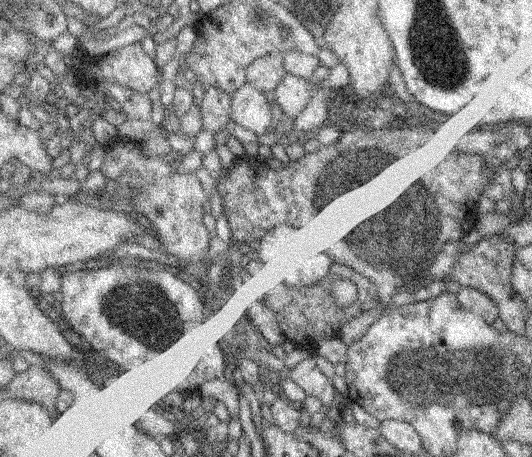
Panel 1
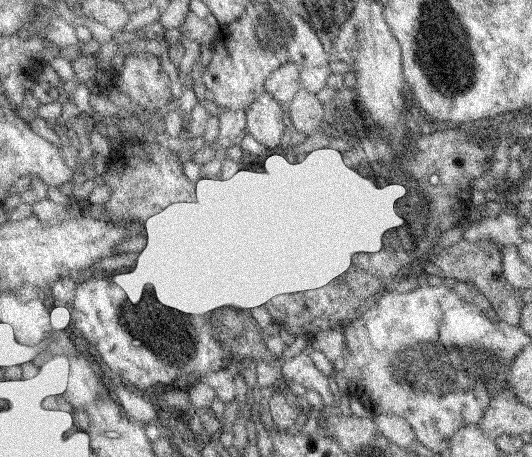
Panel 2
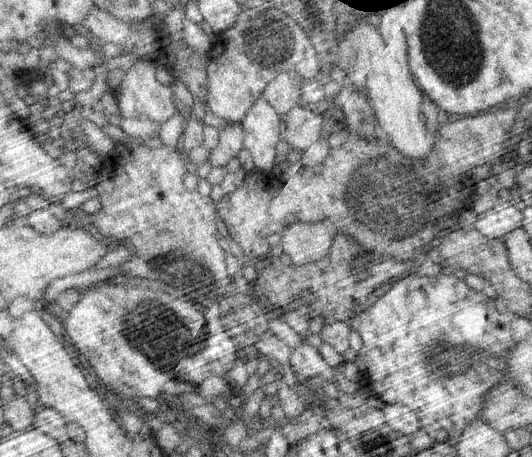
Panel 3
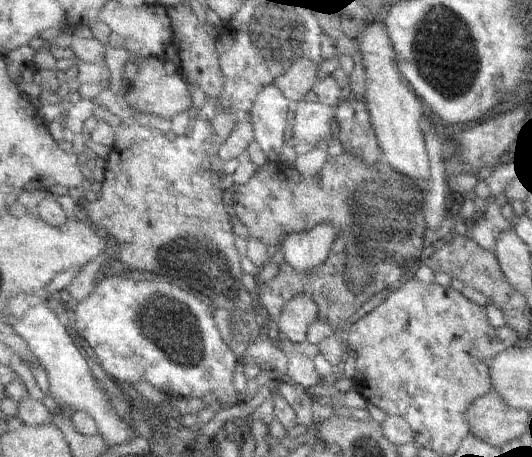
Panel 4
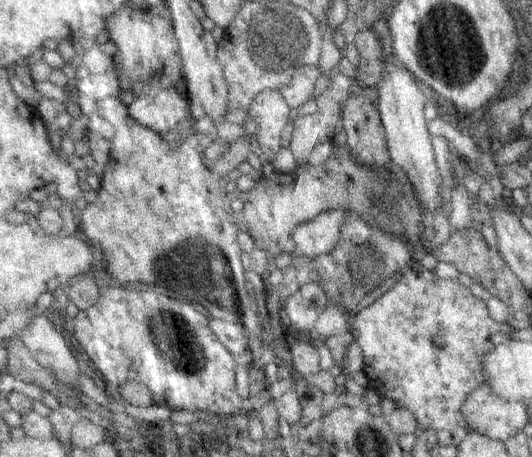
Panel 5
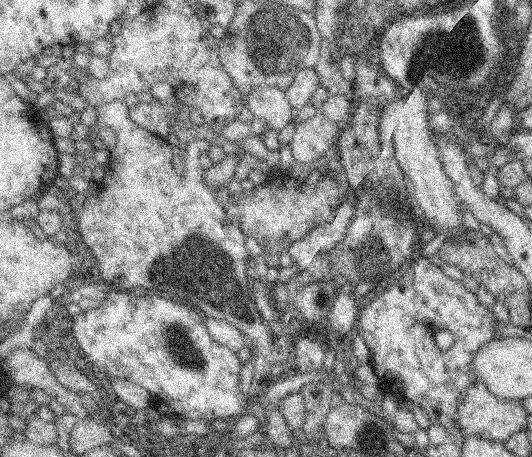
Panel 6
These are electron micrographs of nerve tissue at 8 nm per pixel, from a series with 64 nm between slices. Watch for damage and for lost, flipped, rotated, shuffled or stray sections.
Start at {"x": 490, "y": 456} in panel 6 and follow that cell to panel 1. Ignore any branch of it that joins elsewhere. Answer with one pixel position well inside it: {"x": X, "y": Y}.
{"x": 482, "y": 455}

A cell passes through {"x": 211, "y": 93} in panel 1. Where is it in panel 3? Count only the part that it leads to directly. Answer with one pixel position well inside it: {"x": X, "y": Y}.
{"x": 232, "y": 143}

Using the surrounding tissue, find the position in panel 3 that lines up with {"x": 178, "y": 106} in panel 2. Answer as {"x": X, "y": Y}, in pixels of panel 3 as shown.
{"x": 172, "y": 116}

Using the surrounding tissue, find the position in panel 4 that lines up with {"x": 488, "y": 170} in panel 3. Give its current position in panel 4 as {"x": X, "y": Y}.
{"x": 482, "y": 180}

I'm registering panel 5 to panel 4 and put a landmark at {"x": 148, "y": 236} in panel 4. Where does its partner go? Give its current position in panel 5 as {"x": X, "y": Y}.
{"x": 145, "y": 245}

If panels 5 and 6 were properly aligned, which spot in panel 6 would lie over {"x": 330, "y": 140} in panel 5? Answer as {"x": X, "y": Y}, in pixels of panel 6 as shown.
{"x": 322, "y": 159}

